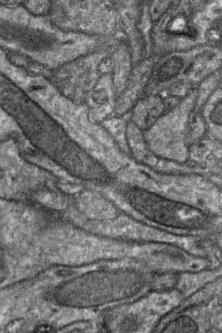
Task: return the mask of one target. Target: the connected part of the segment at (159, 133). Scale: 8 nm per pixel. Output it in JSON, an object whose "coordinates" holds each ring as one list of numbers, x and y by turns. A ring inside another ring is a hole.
{"coordinates":[[193,87,180,103,165,111,155,123,144,131,150,151,162,158,184,163,188,159,188,117,193,111,198,90]]}

